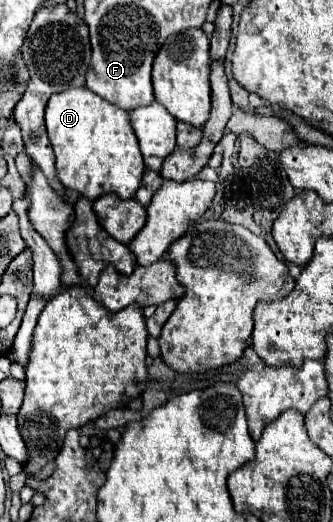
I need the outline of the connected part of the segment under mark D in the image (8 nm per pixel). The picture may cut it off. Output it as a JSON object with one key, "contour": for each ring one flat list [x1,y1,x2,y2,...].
{"contour":[[74,86,48,100,46,130,56,156,56,174,66,188,90,200,110,192,120,198,132,198,136,194,146,166,126,110,108,104,108,100,86,86]]}

